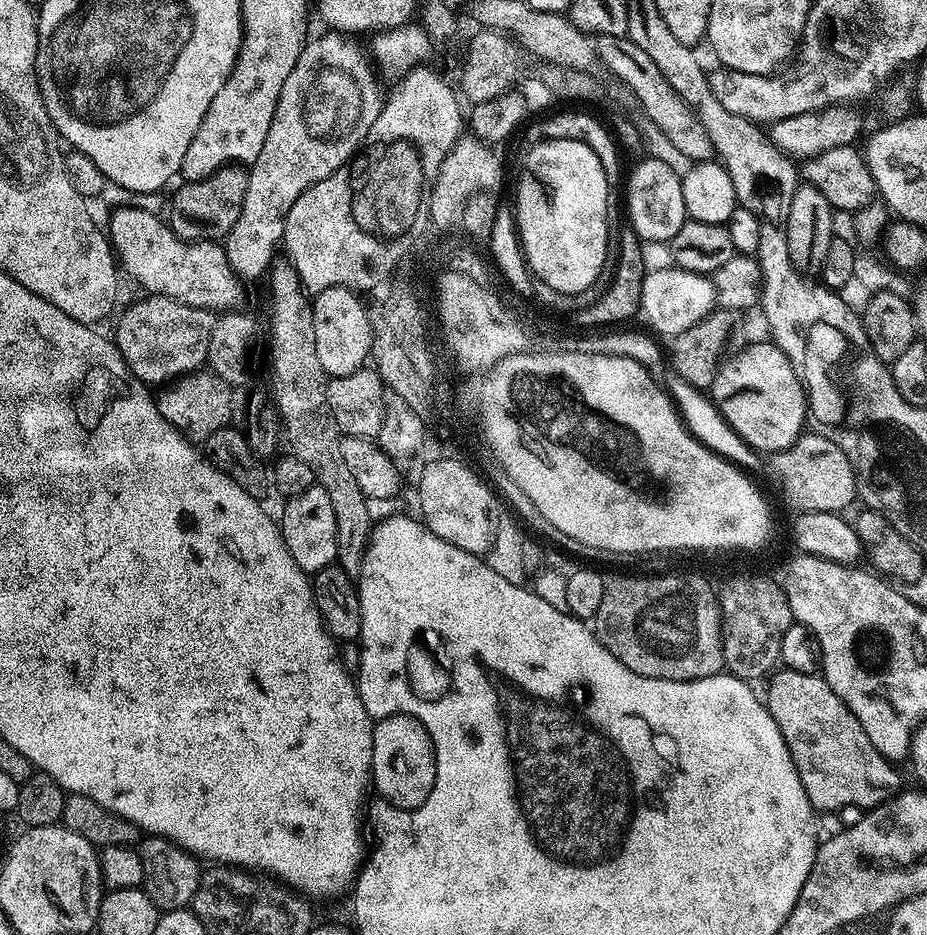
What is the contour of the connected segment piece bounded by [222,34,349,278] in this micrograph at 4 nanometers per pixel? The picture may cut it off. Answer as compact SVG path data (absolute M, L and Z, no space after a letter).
M323 34L317 35L315 40L309 39L300 52L298 62L294 62L294 70L290 70L290 78L286 78L286 86L282 86L282 94L278 94L278 106L274 110L274 122L270 122L270 131L266 134L266 142L262 146L262 154L247 169L248 185L246 186L246 198L242 202L242 214L238 214L238 222L224 237L222 247L227 260L235 256L248 256L252 259L252 273L257 278L263 277L269 271L274 257L278 252L278 245L284 238L284 217L294 206L294 202L311 186L322 182L330 174L337 172L343 164L349 163L346 159L346 142L342 146L330 146L328 142L316 140L312 136L322 136L318 132L306 132L306 122L302 118L300 106L302 106L302 80L310 80L310 68L320 66L322 62L322 52L326 52L326 37Z

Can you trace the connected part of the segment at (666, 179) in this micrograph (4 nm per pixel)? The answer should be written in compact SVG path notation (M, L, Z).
M644 158L635 165L632 173L627 173L626 184L628 180L628 212L626 208L626 220L632 229L640 235L641 241L653 240L663 244L671 242L674 234L682 230L685 220L689 219L686 210L686 202L682 202L682 176L678 171L675 172L664 160L650 160Z

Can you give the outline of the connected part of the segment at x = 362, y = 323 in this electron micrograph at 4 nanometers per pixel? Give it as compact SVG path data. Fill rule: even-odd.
M327 288L311 297L314 350L318 350L318 362L322 362L322 370L329 378L354 374L369 363L372 354L372 317L359 298L349 288Z

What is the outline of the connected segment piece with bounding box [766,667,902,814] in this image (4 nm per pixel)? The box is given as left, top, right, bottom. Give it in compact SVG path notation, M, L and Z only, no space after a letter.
M785 667L783 670L773 671L768 682L768 700L766 696L768 713L772 715L774 722L778 722L778 730L782 730L782 738L790 750L790 758L798 770L798 778L802 778L802 786L806 790L806 798L810 798L813 809L817 813L839 813L840 809L846 806L858 806L865 810L877 808L883 800L888 800L891 796L901 791L902 784L900 784L900 776L892 769L895 768L893 761L888 760L882 754L878 754L878 750L874 750L874 742L870 742L870 738L866 738L866 730L862 730L862 722L858 722L858 718L854 718L854 714L845 706L842 698L838 698L838 694L834 694L834 690L830 690L830 686L825 682L823 675L798 673Z

